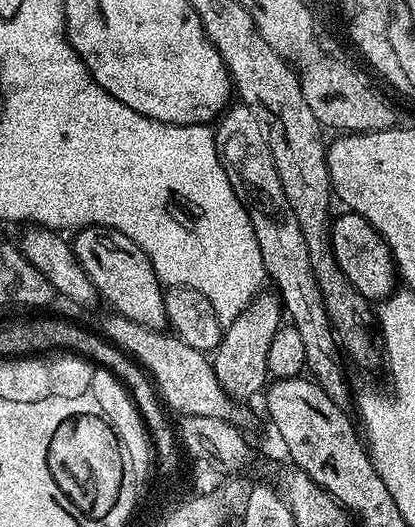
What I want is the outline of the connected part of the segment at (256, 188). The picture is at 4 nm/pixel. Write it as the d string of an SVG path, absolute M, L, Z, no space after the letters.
M243 103L236 105L227 108L214 127L222 169L226 169L226 177L234 193L246 209L250 225L254 225L254 237L258 237L258 249L267 278L276 282L283 310L291 326L296 327L302 336L307 370L313 371L311 374L315 382L334 402L347 404L348 379L344 376L344 363L340 360L342 351L310 265L306 237L302 237L298 217L294 217L294 209L290 209L290 201L286 201L286 193L282 193L282 181L278 181L278 169L274 169L274 157L270 157L270 145L266 145L262 125L247 106Z

